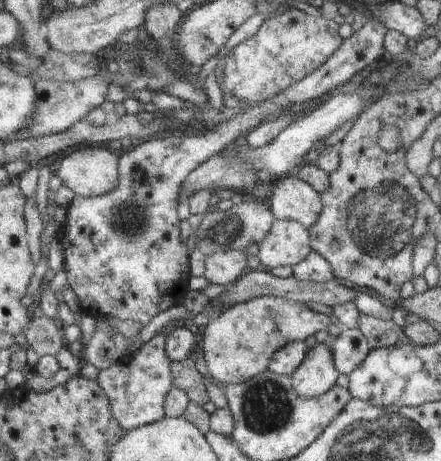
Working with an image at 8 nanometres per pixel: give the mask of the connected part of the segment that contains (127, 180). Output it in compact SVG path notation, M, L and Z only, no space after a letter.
M370 19L357 32L347 39L343 39L341 45L309 75L301 77L299 81L291 83L281 93L249 105L242 113L237 113L229 119L220 120L213 124L211 129L202 132L181 132L159 135L145 142L136 142L133 151L120 156L120 177L117 189L103 196L86 197L75 195L66 209L66 221L62 232L58 235L63 244L64 271L68 277L68 286L73 287L77 293L81 307L86 314L92 317L117 317L121 320L129 320L147 325L151 323L161 311L167 311L171 307L179 306L188 292L187 279L189 279L189 267L187 267L187 251L185 245L179 239L177 229L177 191L181 181L197 168L204 164L209 157L216 156L231 141L238 136L245 136L252 128L261 124L261 119L267 115L273 115L289 105L309 103L311 99L317 99L325 93L348 83L357 72L367 71L369 65L384 56L382 40L386 29L379 19Z

